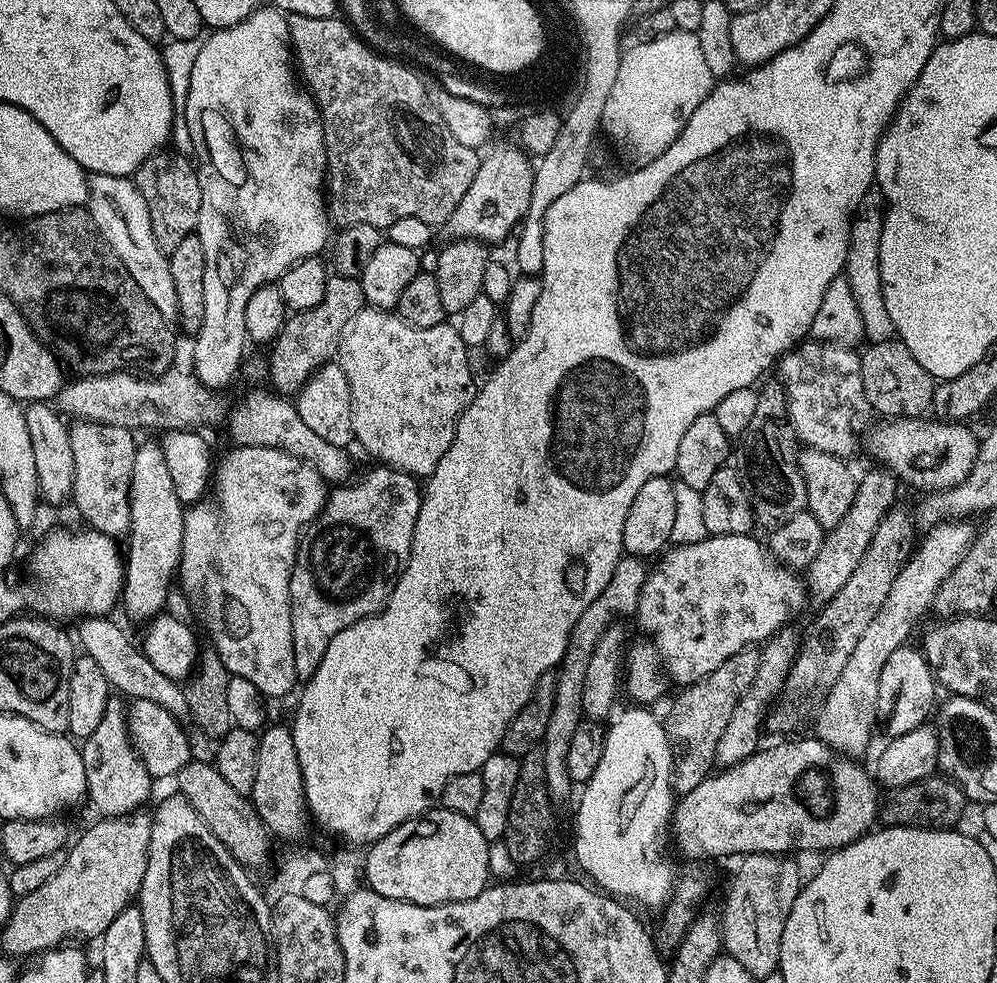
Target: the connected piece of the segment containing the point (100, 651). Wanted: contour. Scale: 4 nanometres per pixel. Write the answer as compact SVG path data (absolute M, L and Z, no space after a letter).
M83 617L77 624L79 626L76 640L79 647L80 644L82 646L81 651L101 667L102 674L105 674L109 685L117 693L132 700L154 702L179 720L188 716L184 688L177 681L159 673L144 656L143 651L132 644L127 634L111 617Z

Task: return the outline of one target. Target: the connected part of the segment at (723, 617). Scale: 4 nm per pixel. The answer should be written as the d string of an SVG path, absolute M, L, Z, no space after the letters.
M711 534L702 542L694 542L693 544L678 544L669 547L667 551L659 557L660 565L649 571L648 580L644 584L644 589L640 595L640 601L636 607L635 619L640 620L640 624L645 628L647 635L653 644L660 650L660 655L666 661L666 671L673 681L676 680L680 686L695 684L706 674L710 674L714 670L718 670L718 666L722 666L722 662L726 662L726 658L734 658L734 654L738 654L743 648L751 648L753 646L763 645L772 639L781 628L789 623L791 616L796 616L804 608L804 588L806 592L806 584L803 579L800 580L795 571L787 563L781 562L767 547L764 548L760 544L756 544L755 535L749 534L726 534L725 536L713 536Z

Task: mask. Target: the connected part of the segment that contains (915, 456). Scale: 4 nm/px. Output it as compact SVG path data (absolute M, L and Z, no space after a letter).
M918 416L884 418L879 421L880 428L871 429L870 437L872 436L872 456L876 459L873 461L879 462L893 475L899 477L903 483L905 480L906 483L913 484L916 488L925 488L925 493L935 494L966 482L970 470L974 470L976 459L980 457L981 441L978 436L976 440L975 434L968 429L967 423L945 422L939 418L928 419Z

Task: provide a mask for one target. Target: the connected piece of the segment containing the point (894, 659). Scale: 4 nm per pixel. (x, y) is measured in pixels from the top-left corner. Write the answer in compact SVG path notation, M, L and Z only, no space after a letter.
M905 646L894 650L894 654L890 654L887 659L886 666L882 666L876 710L879 719L884 719L884 724L888 727L889 737L901 736L925 723L932 712L936 692L938 693L934 669L928 665L927 656L919 647L912 647Z

